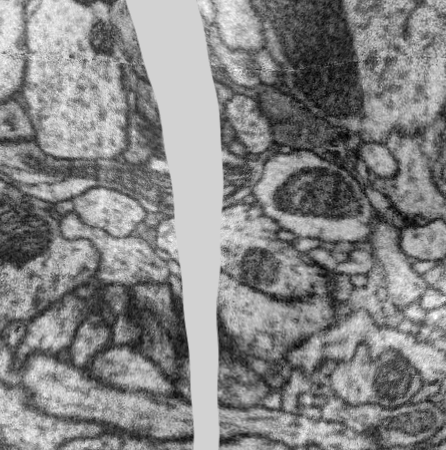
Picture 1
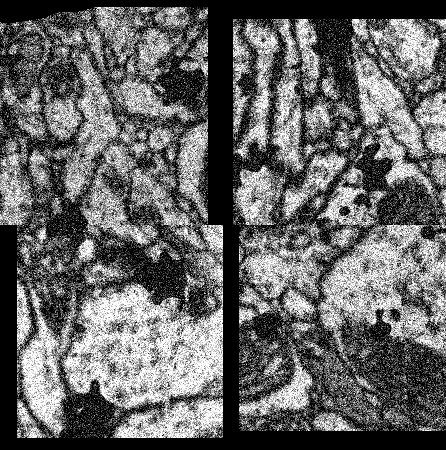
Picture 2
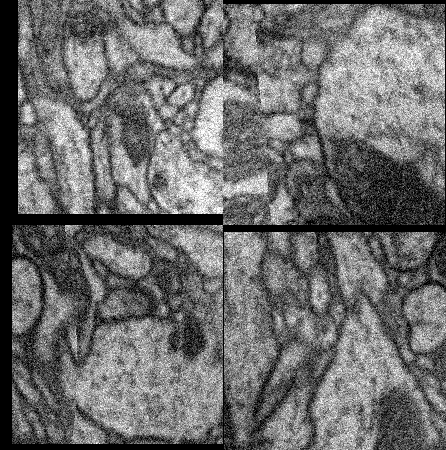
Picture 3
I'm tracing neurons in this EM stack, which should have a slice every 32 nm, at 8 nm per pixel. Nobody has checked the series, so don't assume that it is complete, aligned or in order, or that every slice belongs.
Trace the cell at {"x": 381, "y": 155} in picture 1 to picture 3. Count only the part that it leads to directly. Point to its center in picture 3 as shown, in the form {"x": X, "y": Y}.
{"x": 284, "y": 128}

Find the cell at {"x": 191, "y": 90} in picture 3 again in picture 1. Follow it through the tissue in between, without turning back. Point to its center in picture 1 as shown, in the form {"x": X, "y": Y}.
{"x": 359, "y": 262}

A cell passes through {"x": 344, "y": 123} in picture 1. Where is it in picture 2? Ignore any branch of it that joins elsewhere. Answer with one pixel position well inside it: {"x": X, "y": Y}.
{"x": 422, "y": 316}

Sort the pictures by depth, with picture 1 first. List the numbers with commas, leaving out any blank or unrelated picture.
1, 2, 3

